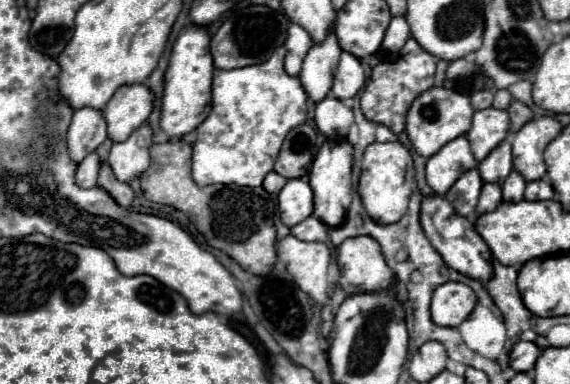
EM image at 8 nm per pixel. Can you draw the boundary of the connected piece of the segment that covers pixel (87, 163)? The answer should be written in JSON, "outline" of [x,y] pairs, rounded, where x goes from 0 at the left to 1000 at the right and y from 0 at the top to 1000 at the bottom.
{"outline":[[[161,396],[137,427],[133,479],[140,490],[165,490],[168,484],[168,464],[172,464],[172,443],[175,443],[175,417],[172,417],[172,401]]]}

